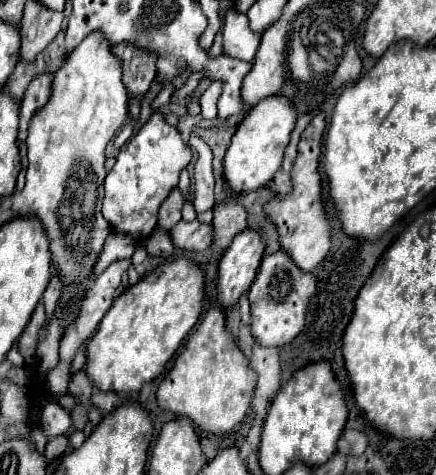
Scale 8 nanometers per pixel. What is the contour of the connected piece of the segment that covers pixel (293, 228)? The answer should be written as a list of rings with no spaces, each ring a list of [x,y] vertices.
[[[318,113],[310,125],[304,129],[302,139],[298,143],[298,155],[294,159],[290,177],[292,177],[292,191],[288,195],[274,195],[268,205],[264,205],[266,217],[276,225],[280,249],[288,253],[288,257],[298,263],[302,271],[314,271],[314,267],[326,257],[330,249],[330,221],[326,219],[324,205],[322,205],[322,185],[318,173],[318,159],[320,159],[320,145],[324,133],[324,113]]]

